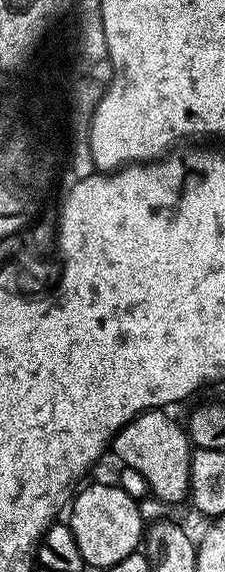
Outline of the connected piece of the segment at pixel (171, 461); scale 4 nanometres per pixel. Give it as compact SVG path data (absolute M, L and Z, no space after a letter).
M164 408L142 412L130 424L116 433L110 447L111 453L121 458L124 466L137 469L145 477L149 491L164 502L180 502L189 497L192 439L185 427L171 418Z

